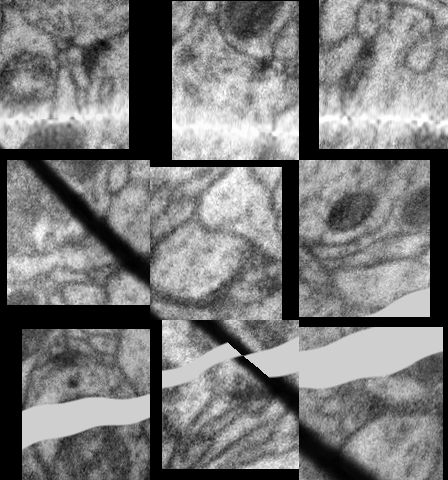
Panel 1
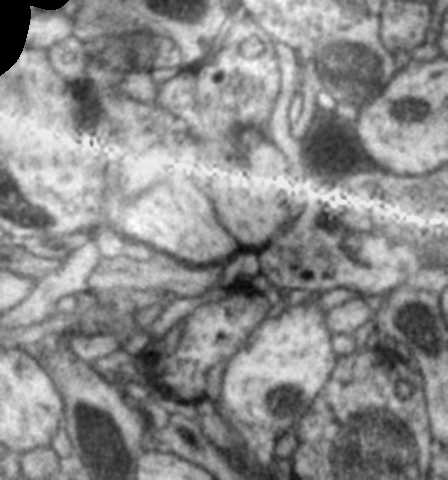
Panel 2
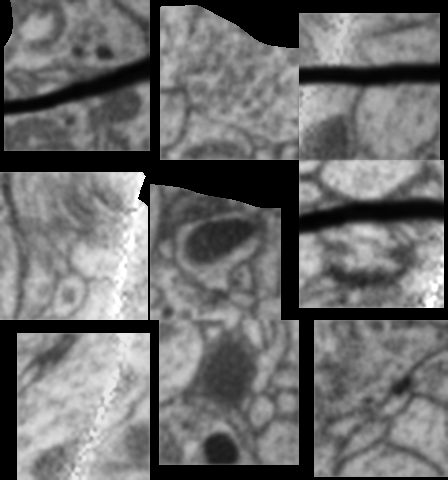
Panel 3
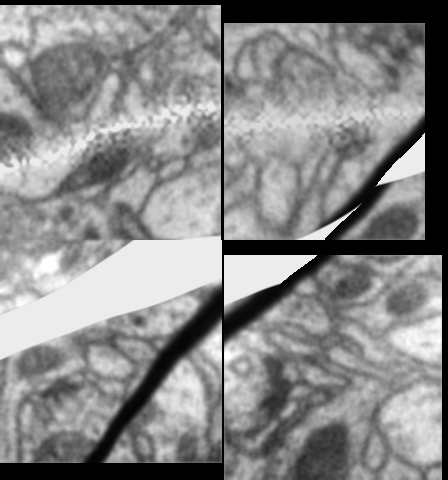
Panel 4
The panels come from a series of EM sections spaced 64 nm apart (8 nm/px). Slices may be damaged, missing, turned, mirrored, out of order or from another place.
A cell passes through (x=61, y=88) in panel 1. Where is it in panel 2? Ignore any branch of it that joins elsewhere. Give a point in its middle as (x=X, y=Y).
(x=311, y=85)

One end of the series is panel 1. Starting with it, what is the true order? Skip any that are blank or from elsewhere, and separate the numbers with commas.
1, 3, 2, 4

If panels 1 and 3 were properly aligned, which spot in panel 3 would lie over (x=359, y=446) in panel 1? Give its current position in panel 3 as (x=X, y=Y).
(x=368, y=99)

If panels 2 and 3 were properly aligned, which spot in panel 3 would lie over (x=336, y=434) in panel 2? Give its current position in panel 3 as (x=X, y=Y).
(x=69, y=140)

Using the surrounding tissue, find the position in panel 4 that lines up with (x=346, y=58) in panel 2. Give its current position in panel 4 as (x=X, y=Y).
(x=69, y=67)

